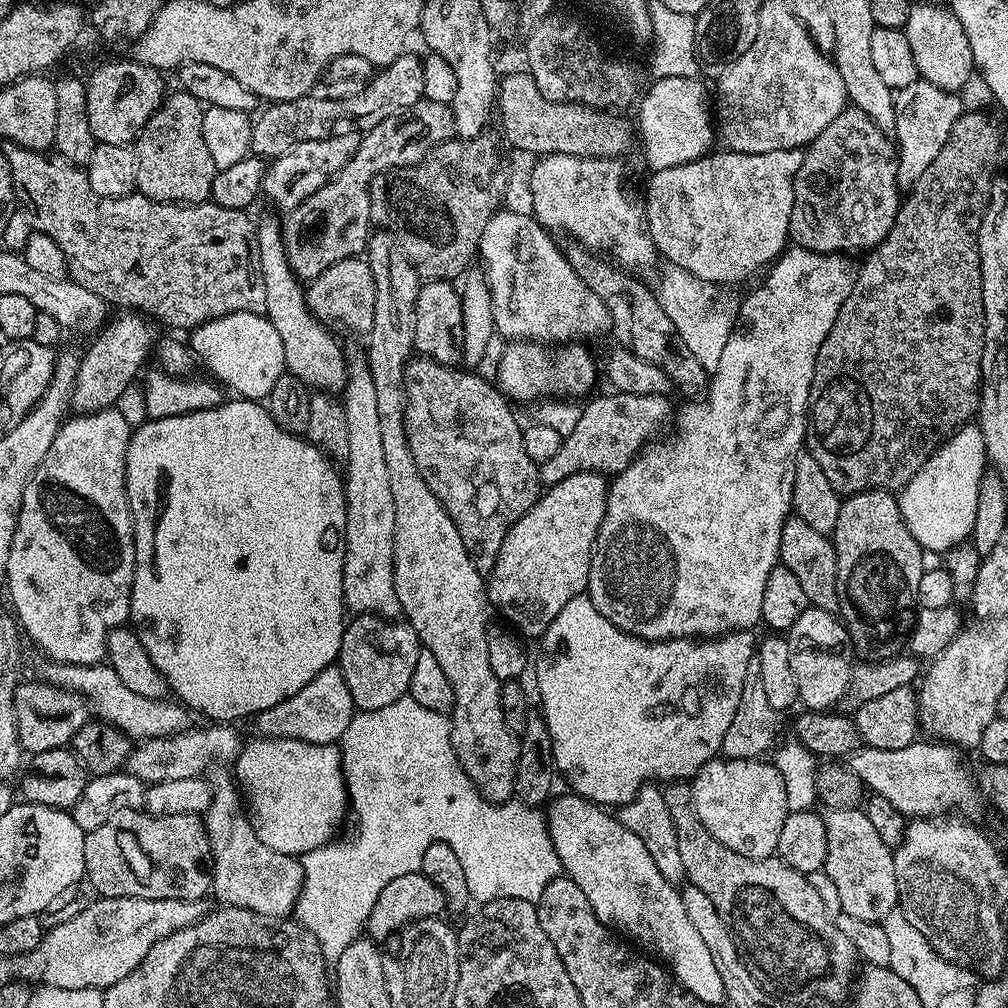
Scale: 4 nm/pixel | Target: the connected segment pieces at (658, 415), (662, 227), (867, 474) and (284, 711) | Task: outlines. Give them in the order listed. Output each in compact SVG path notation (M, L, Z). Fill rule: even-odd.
M609 392L594 399L581 414L574 432L564 437L558 454L540 466L541 483L552 487L572 474L599 472L615 476L635 460L639 452L651 441L650 437L671 419L671 399L652 394L626 394Z
M791 148L790 150L772 150L766 154L746 154L745 152L733 152L731 150L719 150L708 153L703 158L692 163L684 163L682 166L666 167L665 170L652 172L646 188L646 198L644 198L645 216L647 218L648 233L656 246L657 253L669 264L680 266L688 270L695 277L702 278L721 286L732 286L742 282L754 274L769 267L780 256L780 253L787 247L790 238L790 218L793 216L794 188L793 178L796 177L797 170L801 168L804 161L803 149Z
M961 111L958 122L950 130L950 138L946 138L946 146L938 150L938 158L930 166L926 166L926 174L918 178L916 185L907 193L901 203L898 214L894 218L894 226L890 234L877 248L867 253L865 262L855 273L856 284L850 290L842 310L838 310L838 318L834 326L830 326L830 334L826 334L826 342L818 350L818 358L814 366L814 378L810 386L808 399L808 430L806 448L822 471L830 480L833 490L841 497L853 496L855 492L865 492L871 488L887 488L899 490L904 488L922 470L922 466L932 453L963 424L969 423L980 411L980 375L982 374L982 346L984 345L984 315L982 314L982 270L978 254L978 230L982 226L982 214L986 214L986 206L990 202L992 182L998 175L996 163L1000 160L1000 136L994 125L988 121L984 112Z
M333 666L322 670L298 694L286 698L286 702L278 702L278 706L270 706L270 710L259 713L254 723L261 737L277 740L301 740L311 744L336 744L340 735L350 726L358 709L351 698L346 679L339 667Z

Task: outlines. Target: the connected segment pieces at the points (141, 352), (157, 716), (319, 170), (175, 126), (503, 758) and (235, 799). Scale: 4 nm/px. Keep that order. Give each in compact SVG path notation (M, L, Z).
M120 314L120 317L109 319L99 332L91 337L92 345L88 349L83 349L78 378L74 382L74 394L72 395L71 411L76 414L86 412L97 412L103 408L110 408L116 405L122 390L130 386L137 379L140 367L148 360L148 351L153 351L154 340L152 344L152 328L143 315L140 314Z
M45 663L43 679L49 684L78 692L94 709L95 715L107 724L115 724L130 738L137 741L152 740L155 736L175 736L177 732L189 731L190 712L185 705L172 698L155 700L134 694L127 686L122 686L118 674L107 663L99 664L57 664Z
M340 130L335 134L322 138L321 140L311 140L310 142L298 142L289 152L275 157L267 165L264 173L263 195L268 196L268 200L276 208L281 208L281 213L293 212L310 194L322 190L326 182L330 182L340 173L342 166L350 162L350 158L358 150L360 136L355 131Z
M176 90L176 93L165 95L156 113L151 116L144 129L134 141L138 158L138 178L136 192L139 195L157 200L159 204L202 204L212 195L212 183L217 174L214 158L210 158L210 150L206 146L206 138L202 138L202 118L205 105L200 103L189 92Z
M376 230L369 235L366 259L374 274L374 326L370 326L366 334L368 340L366 355L370 378L374 378L378 419L382 422L382 450L386 457L386 471L390 477L390 491L394 494L394 590L402 609L403 619L418 634L423 651L438 658L446 678L450 678L450 686L454 686L454 706L450 713L452 745L462 770L468 775L483 800L488 800L492 804L506 804L513 799L516 790L520 742L517 733L511 732L506 726L500 701L502 681L490 668L487 650L490 605L486 580L476 569L474 562L470 562L470 554L466 554L466 546L462 546L462 538L450 514L446 514L442 502L434 498L434 490L430 490L422 474L418 474L418 466L414 466L414 454L410 454L406 438L404 371L409 360L413 359L416 347L414 306L420 293L422 278L406 258L402 246L398 246L398 242L389 232Z
M220 772L211 777L212 801L202 816L212 847L212 892L221 905L248 908L272 922L291 917L304 888L304 865L297 857L270 850L254 834L254 826L242 807L241 793L234 787L233 777L228 776Z

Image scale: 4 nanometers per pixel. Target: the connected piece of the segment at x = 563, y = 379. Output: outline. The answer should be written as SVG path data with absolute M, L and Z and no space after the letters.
M512 342L508 349L500 356L500 380L498 387L505 393L509 401L534 400L539 401L551 388L557 388L557 393L569 392L569 397L584 396L596 384L596 368L588 357L588 352L583 348L583 343L572 342L561 352L548 353L543 343L540 342Z

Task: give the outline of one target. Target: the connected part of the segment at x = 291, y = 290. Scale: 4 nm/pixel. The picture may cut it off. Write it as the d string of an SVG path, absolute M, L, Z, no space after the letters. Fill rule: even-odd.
M272 220L256 230L256 245L260 255L262 282L266 282L266 310L263 315L278 330L282 338L282 354L287 375L298 378L310 390L340 394L348 381L348 361L345 349L331 336L329 329L312 315L308 308L305 285L288 265L284 233L281 225Z

